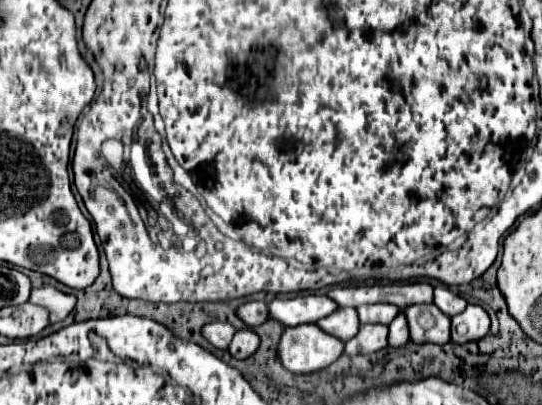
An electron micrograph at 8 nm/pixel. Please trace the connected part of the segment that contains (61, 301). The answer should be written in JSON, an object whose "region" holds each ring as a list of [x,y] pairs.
{"region":[[[40,287],[40,289],[32,289],[32,297],[28,299],[28,303],[44,307],[48,311],[50,323],[58,323],[74,309],[76,297],[66,295],[54,287]]]}

